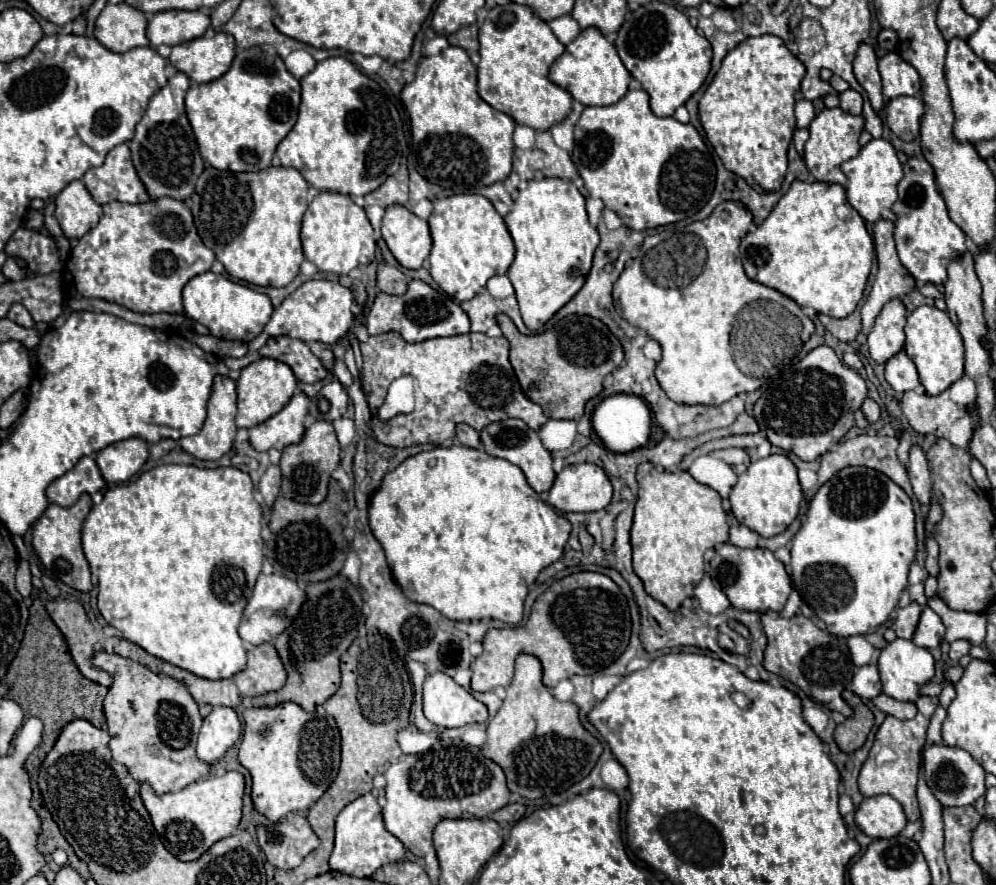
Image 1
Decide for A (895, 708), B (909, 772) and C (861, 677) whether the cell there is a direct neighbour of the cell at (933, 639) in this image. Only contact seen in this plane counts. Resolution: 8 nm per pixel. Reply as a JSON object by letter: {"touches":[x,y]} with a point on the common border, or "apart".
{"A":"apart","B":"apart","C":"apart"}

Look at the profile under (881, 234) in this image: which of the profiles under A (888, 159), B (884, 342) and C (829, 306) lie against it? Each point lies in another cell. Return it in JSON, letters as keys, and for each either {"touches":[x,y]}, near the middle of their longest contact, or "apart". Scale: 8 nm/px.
{"A":{"touches":[883,219]},"B":{"touches":[881,309]},"C":{"touches":[872,241]}}

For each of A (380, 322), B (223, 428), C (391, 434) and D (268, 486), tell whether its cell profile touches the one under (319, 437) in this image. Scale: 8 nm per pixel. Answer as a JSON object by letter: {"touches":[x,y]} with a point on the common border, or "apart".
{"A":"apart","B":"apart","C":"apart","D":{"touches":[281,479]}}

